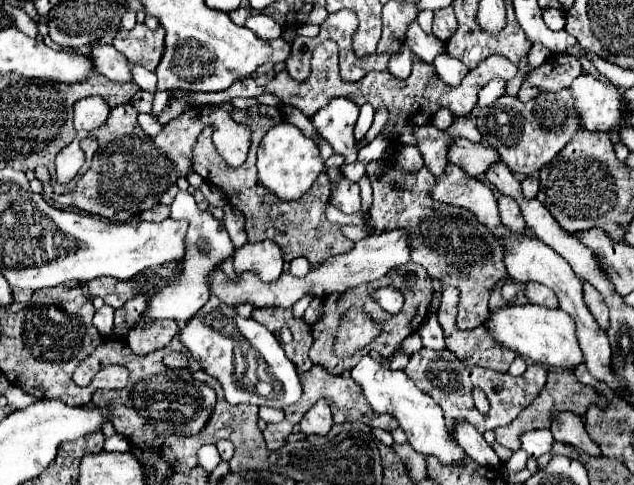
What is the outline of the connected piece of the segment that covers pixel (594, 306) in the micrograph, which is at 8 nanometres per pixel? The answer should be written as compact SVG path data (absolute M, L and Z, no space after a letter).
M583 284L583 298L585 298L585 304L589 308L589 312L593 314L593 318L597 320L597 324L607 330L609 328L609 314L607 314L607 304L603 302L601 294L589 286L589 284Z

